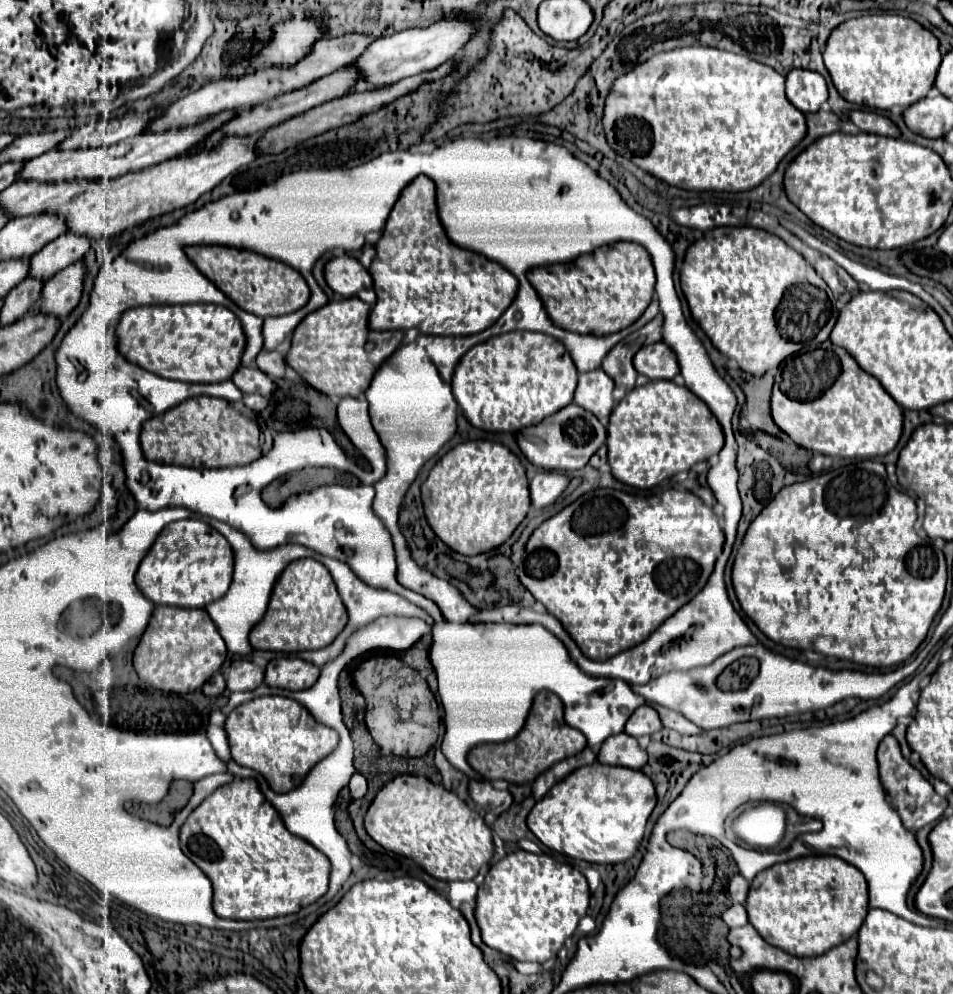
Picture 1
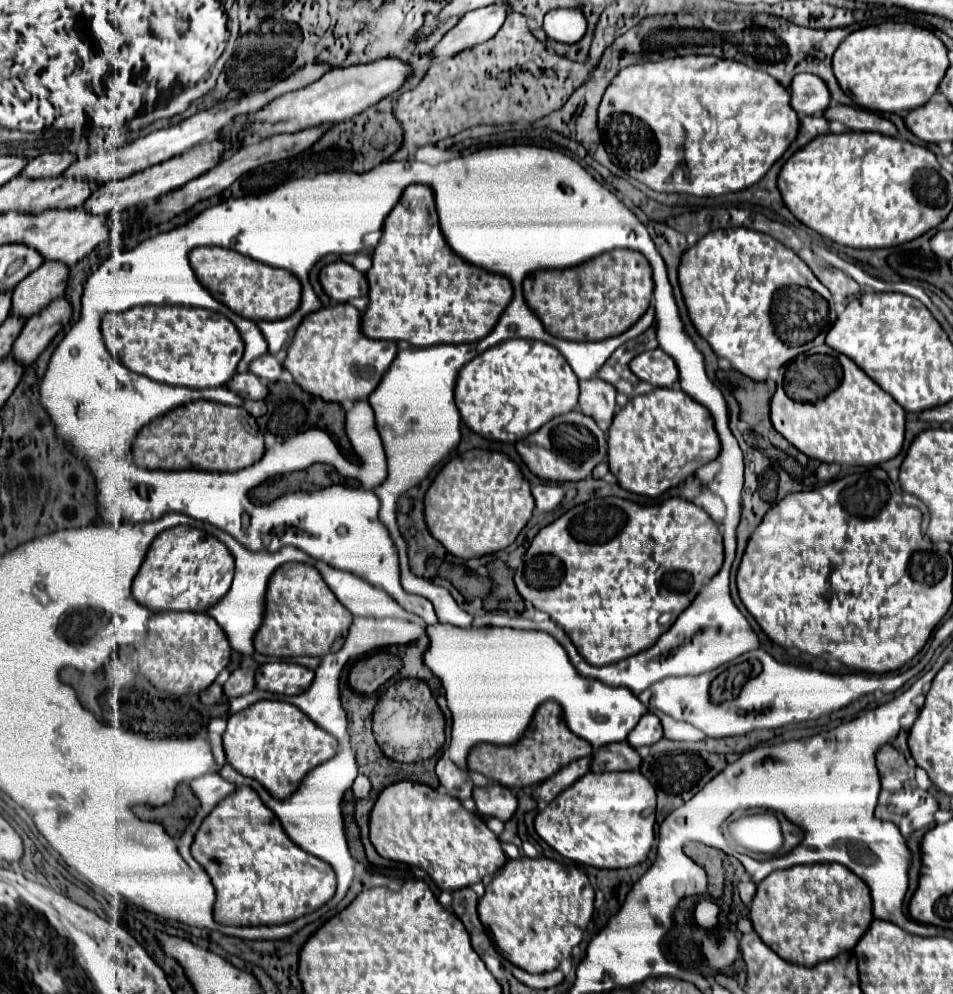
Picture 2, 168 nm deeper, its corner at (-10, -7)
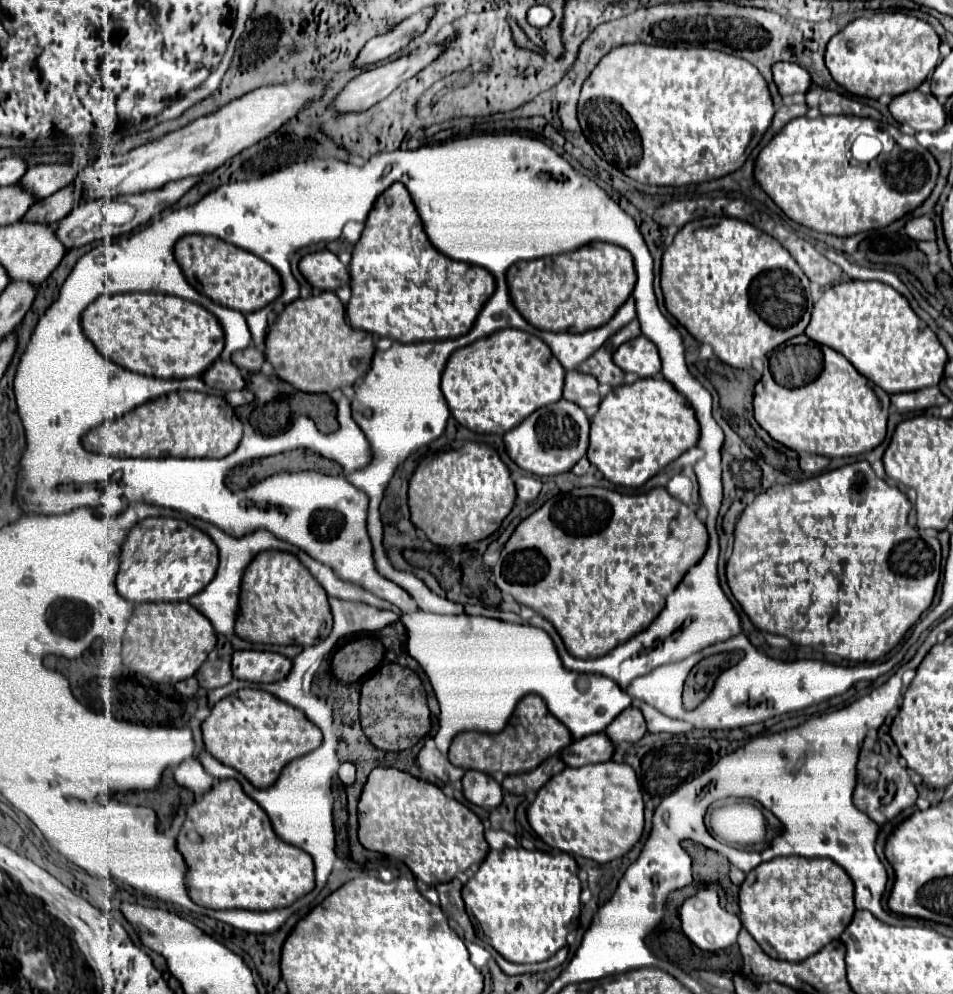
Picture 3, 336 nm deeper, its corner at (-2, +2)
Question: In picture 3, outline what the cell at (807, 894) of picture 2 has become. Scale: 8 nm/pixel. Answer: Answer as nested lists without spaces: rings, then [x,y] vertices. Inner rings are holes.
[[[775,858],[751,870],[739,890],[741,924],[773,958],[803,962],[841,936],[855,914],[853,882],[827,858]]]

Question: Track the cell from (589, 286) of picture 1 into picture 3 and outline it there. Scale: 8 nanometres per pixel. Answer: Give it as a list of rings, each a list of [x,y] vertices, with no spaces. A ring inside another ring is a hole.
[[[593,242],[575,252],[517,262],[507,270],[513,306],[535,328],[549,332],[587,332],[607,324],[635,286],[631,254],[609,242]]]

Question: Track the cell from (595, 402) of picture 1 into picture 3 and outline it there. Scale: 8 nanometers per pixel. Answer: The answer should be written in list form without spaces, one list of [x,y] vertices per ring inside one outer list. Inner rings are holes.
[[[577,370],[565,374],[565,388],[563,398],[569,402],[575,402],[579,408],[591,408],[601,402],[601,396],[597,392],[597,380],[589,374],[581,374]]]

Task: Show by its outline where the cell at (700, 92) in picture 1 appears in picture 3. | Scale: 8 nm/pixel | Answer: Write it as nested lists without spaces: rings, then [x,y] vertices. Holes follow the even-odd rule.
[[[625,44],[601,58],[601,62],[595,66],[593,74],[583,82],[579,106],[577,106],[577,118],[581,124],[581,130],[585,138],[591,142],[595,148],[597,156],[609,162],[611,166],[619,168],[625,176],[643,182],[643,184],[657,184],[657,186],[683,186],[683,184],[699,184],[699,182],[709,182],[715,178],[721,178],[725,174],[731,174],[743,166],[751,150],[759,144],[763,138],[765,130],[769,128],[773,120],[775,108],[773,100],[767,88],[767,82],[759,74],[759,70],[743,60],[735,58],[731,54],[719,52],[719,50],[707,50],[707,48],[667,48],[667,46],[649,46],[649,44]]]

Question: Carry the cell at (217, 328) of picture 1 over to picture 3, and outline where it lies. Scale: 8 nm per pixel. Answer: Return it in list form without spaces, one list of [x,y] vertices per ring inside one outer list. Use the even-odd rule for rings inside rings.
[[[103,294],[83,310],[81,328],[107,360],[155,378],[201,376],[225,346],[225,334],[211,312],[167,294]]]

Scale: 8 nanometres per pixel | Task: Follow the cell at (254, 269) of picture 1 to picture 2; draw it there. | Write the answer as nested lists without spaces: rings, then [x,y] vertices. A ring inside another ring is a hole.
[[[195,247],[189,253],[189,261],[201,285],[205,285],[211,295],[217,293],[221,303],[245,319],[277,321],[299,309],[301,283],[291,271],[267,267],[259,261],[253,261],[251,257],[223,247]]]

